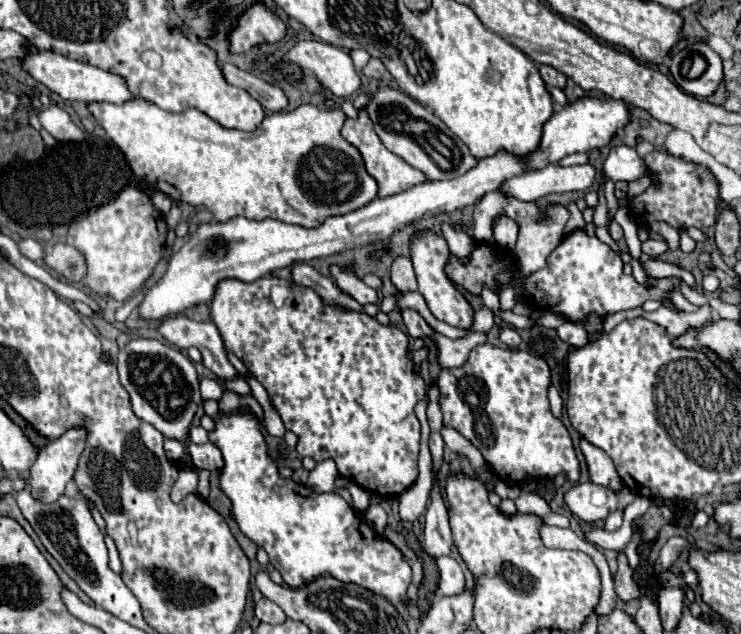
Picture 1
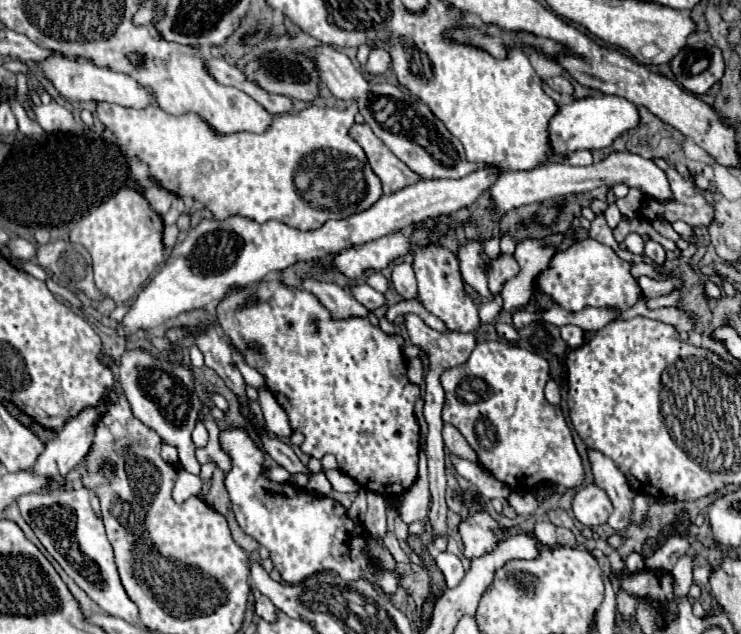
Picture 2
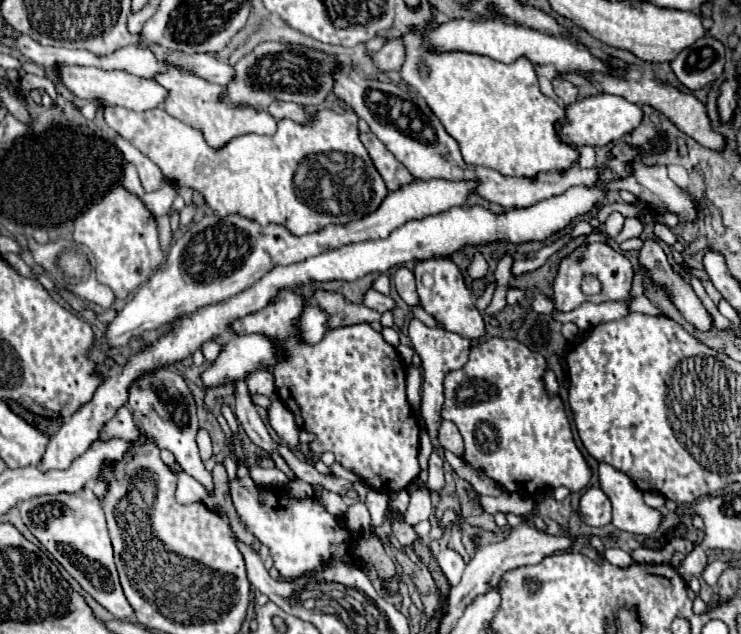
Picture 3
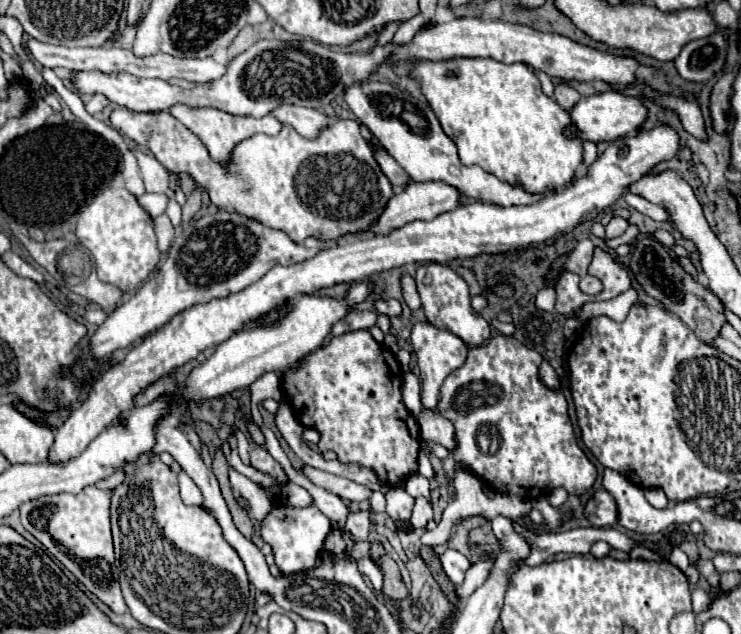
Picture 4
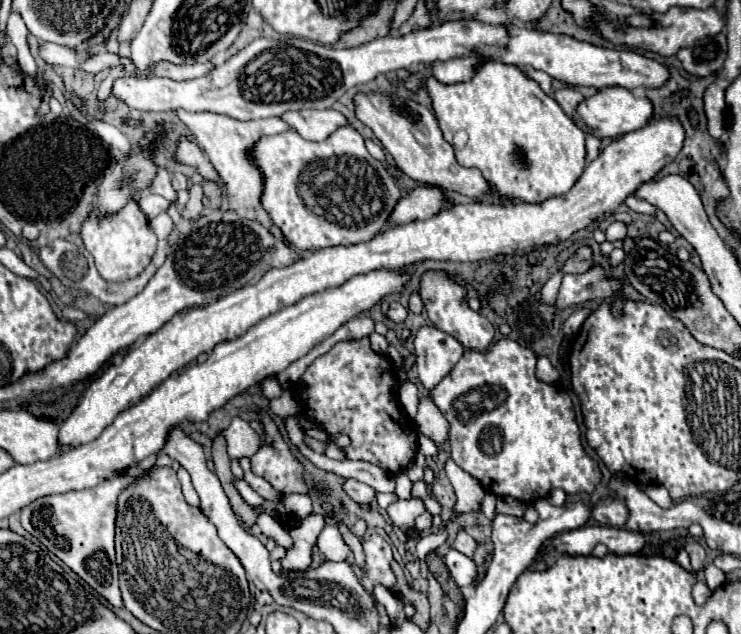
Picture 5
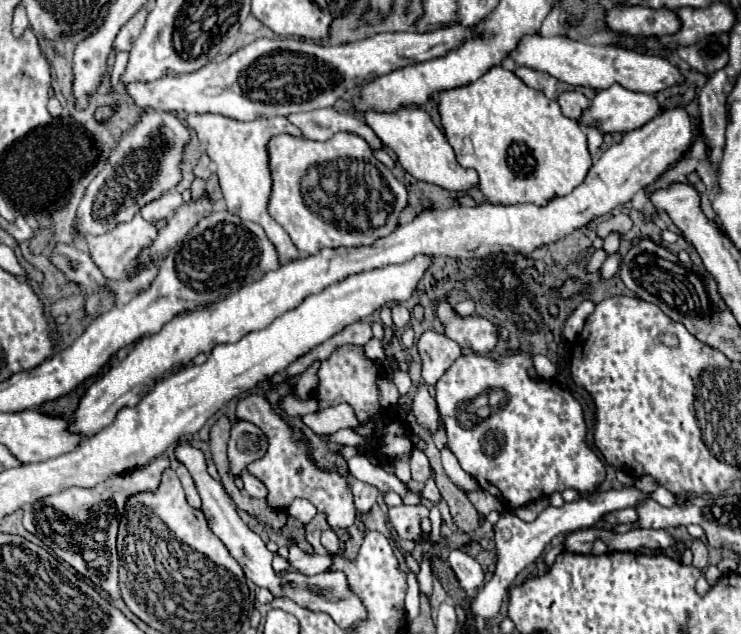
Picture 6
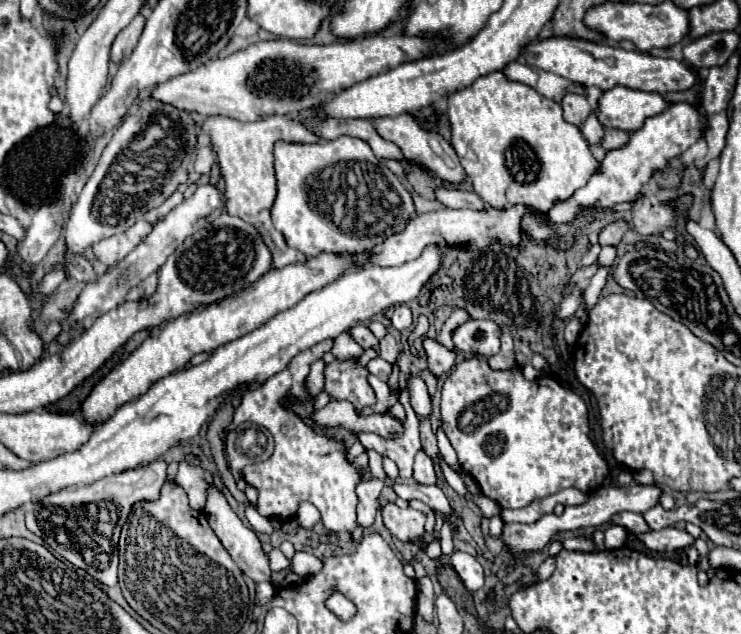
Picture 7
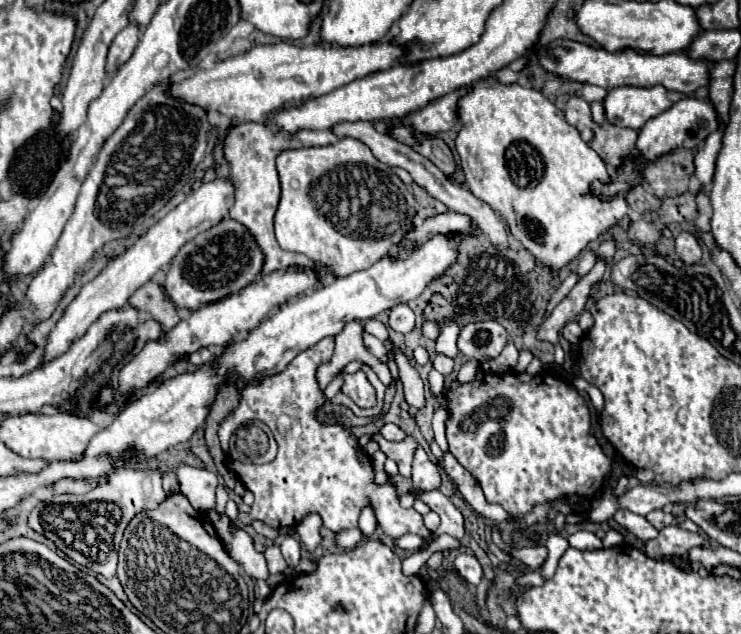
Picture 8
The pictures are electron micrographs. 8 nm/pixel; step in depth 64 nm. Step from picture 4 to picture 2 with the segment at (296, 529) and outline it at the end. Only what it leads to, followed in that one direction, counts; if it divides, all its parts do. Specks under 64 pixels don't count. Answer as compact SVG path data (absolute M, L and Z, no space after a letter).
M244 426L222 430L220 444L232 462L224 484L232 500L234 516L248 536L270 550L270 560L284 582L300 584L300 580L306 580L308 576L334 572L342 580L364 578L372 586L376 584L384 594L396 592L400 576L394 570L386 570L380 562L374 562L364 526L354 522L338 500L266 478L266 468L262 466L264 452Z

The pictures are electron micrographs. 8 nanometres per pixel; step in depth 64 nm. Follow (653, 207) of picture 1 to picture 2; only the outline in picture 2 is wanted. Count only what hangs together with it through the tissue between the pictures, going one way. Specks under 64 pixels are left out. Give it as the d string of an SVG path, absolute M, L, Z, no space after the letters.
M654 158L654 164L666 172L672 198L670 200L646 198L640 206L640 214L650 222L666 220L672 224L676 220L684 220L690 226L704 226L704 228L712 224L714 204L708 192L698 190L692 178L674 170L664 158Z

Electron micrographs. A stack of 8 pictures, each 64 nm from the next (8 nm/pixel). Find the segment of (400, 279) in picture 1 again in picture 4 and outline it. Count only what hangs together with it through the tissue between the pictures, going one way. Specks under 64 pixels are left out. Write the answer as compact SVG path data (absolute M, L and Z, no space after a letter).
M402 274L402 296L404 296L404 302L408 304L410 310L418 310L420 308L420 298L418 298L418 292L416 292L416 282L410 274Z

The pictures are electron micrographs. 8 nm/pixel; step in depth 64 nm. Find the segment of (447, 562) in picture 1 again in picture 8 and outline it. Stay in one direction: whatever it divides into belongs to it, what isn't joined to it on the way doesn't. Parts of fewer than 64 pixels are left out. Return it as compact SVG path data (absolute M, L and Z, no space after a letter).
M461 553L454 560L454 567L457 572L470 584L470 586L478 586L482 580L482 566L480 562L467 553Z

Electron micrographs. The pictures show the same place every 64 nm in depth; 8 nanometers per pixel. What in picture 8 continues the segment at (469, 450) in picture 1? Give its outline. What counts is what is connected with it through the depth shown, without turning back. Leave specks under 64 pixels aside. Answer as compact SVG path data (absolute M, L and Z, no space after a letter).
M394 348L394 358L396 358L398 370L400 370L400 380L404 384L406 402L414 410L422 410L424 404L426 404L426 398L424 398L424 384L422 384L420 374L412 368L412 364L408 362L408 358L398 348Z

